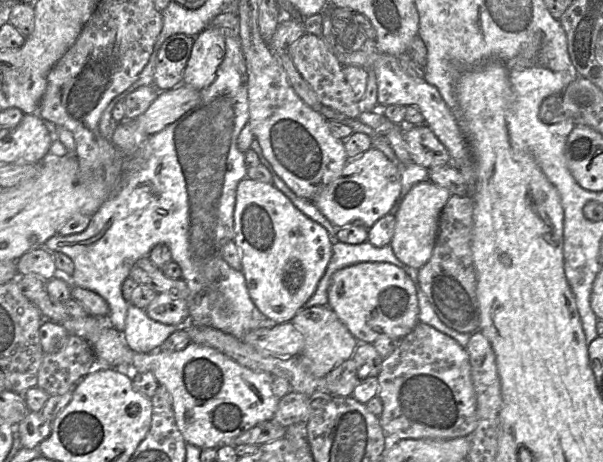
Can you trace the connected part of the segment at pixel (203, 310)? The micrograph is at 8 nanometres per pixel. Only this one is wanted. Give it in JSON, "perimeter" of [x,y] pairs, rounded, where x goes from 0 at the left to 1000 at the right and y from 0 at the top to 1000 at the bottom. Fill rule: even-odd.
{"perimeter":[[[393,63],[386,69],[378,69],[373,76],[373,119],[368,136],[363,141],[353,177],[338,195],[333,195],[333,212],[330,221],[287,266],[275,273],[262,288],[252,290],[229,314],[229,325],[219,335],[202,338],[202,377],[197,383],[197,405],[189,411],[187,420],[169,442],[169,446],[151,468],[146,491],[134,504],[114,511],[91,509],[80,517],[75,528],[66,535],[81,545],[101,545],[113,554],[123,571],[123,589],[114,602],[119,619],[134,621],[151,628],[167,643],[171,643],[181,660],[179,690],[184,703],[204,725],[204,734],[212,751],[226,764],[249,764],[260,760],[272,738],[292,714],[302,706],[277,703],[252,693],[239,669],[229,667],[222,660],[214,660],[202,636],[202,615],[214,602],[216,584],[224,567],[237,556],[244,556],[250,539],[260,528],[274,528],[282,541],[285,565],[294,569],[302,587],[302,604],[310,613],[313,641],[312,641],[312,671],[313,671],[313,699],[330,706],[352,708],[367,714],[373,721],[383,723],[393,734],[401,729],[415,714],[451,706],[453,699],[446,688],[434,680],[418,654],[406,597],[401,587],[383,580],[373,563],[367,556],[365,541],[368,532],[378,522],[388,522],[388,450],[391,437],[391,411],[396,394],[408,385],[410,359],[406,355],[406,329],[401,329],[393,318],[395,294],[403,275],[413,260],[411,234],[411,206],[410,206],[410,147],[403,119],[400,89],[393,74]]]}

